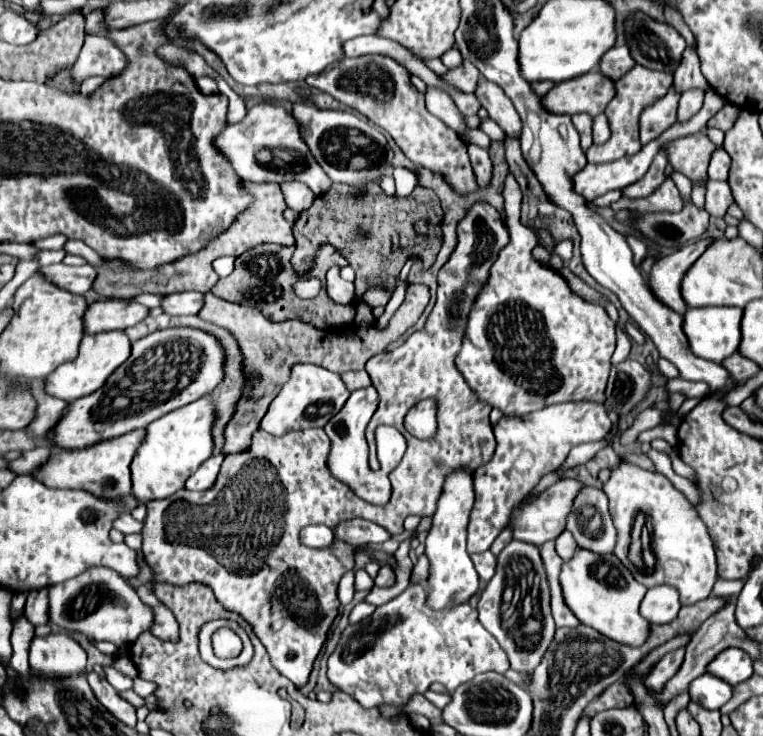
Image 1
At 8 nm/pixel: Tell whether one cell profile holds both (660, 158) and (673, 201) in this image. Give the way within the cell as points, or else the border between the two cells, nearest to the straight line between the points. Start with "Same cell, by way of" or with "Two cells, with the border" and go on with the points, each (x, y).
Two cells, with the border (622, 196), (630, 197), (632, 199), (651, 196), (655, 192), (655, 189), (658, 189), (659, 185), (664, 184), (664, 180), (668, 179)

